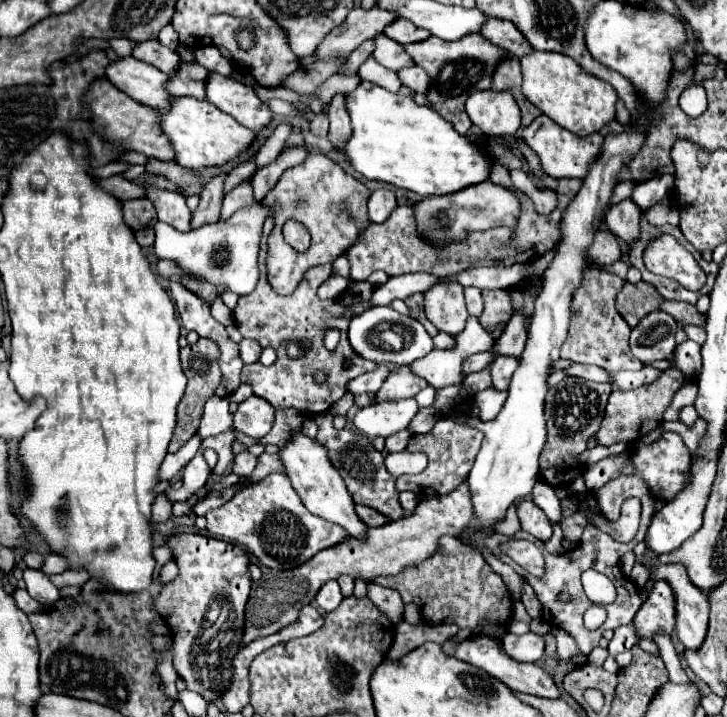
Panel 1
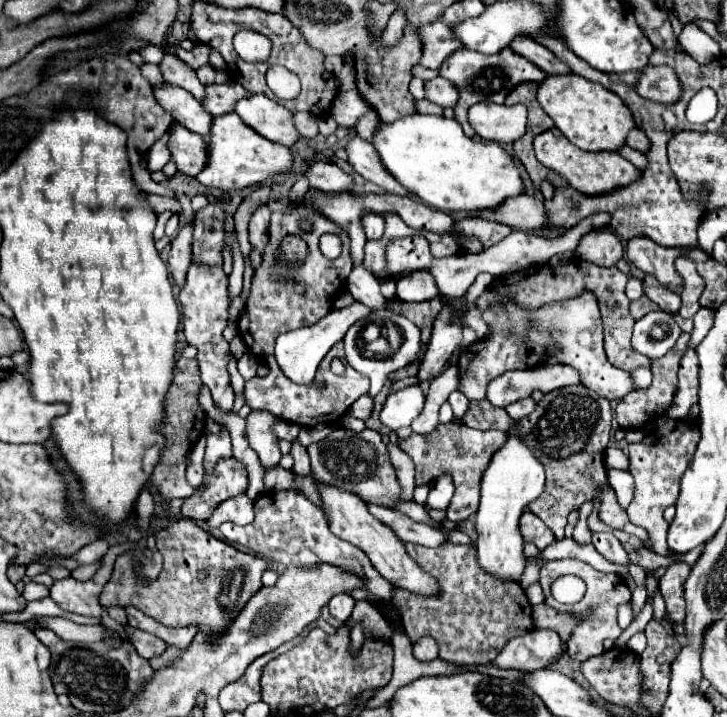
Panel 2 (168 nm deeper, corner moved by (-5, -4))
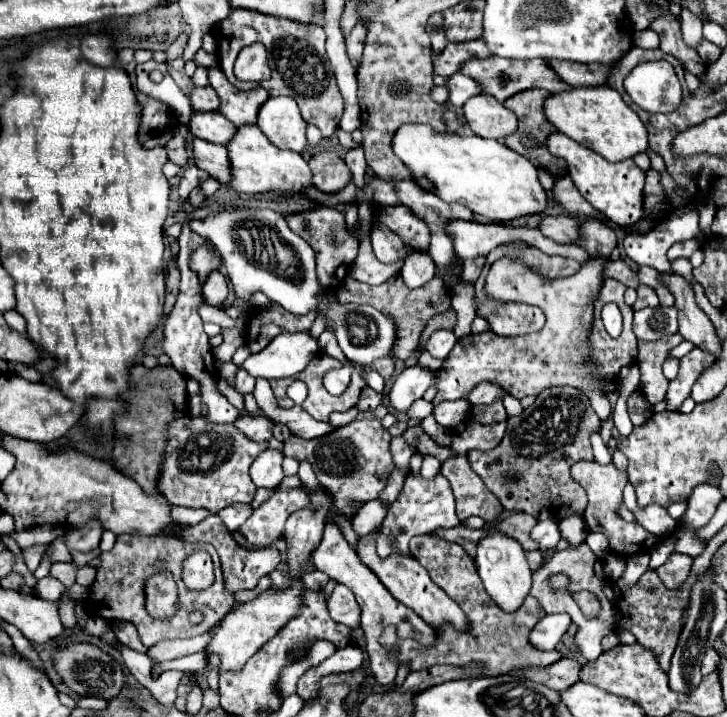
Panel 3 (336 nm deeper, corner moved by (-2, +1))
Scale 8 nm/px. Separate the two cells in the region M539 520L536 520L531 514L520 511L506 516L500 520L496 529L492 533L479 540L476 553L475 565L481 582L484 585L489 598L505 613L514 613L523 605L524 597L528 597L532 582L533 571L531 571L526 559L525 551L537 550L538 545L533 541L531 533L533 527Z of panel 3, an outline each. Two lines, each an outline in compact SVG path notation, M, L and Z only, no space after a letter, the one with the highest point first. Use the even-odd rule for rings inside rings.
M520 511L500 520L495 530L515 538L524 551L537 550L537 542L533 541L531 533L538 522L539 520L536 520L531 514Z
M495 529L477 543L475 565L489 598L496 602L500 609L505 610L505 613L514 613L523 605L524 597L529 596L533 582L534 572L528 565L522 545L515 538Z

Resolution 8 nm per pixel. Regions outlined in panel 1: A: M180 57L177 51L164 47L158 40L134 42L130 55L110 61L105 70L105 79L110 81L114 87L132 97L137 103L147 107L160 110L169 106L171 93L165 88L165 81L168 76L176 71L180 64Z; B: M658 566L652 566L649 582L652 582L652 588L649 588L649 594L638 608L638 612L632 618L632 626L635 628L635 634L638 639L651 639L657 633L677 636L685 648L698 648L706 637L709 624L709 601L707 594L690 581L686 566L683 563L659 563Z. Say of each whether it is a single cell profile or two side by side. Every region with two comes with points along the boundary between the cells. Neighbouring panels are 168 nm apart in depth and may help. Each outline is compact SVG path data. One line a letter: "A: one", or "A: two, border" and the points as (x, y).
A: two, border (130, 54), (153, 64), (168, 75)
B: two, border (652, 583), (661, 579), (671, 588), (675, 609), (674, 634)

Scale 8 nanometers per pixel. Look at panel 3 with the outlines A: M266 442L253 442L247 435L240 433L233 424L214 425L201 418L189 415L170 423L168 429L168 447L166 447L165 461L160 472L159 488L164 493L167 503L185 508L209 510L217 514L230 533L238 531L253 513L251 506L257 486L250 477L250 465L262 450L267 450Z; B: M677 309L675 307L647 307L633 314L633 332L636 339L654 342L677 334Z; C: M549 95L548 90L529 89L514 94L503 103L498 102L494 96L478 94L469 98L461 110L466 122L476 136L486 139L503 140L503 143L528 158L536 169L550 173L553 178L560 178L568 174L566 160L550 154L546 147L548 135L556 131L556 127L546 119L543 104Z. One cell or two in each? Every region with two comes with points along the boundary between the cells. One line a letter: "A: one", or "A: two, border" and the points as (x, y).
A: two, border (250, 504), (235, 502), (226, 505), (216, 513)
B: one
C: two, border (502, 103), (515, 113), (518, 121), (517, 128), (503, 140)

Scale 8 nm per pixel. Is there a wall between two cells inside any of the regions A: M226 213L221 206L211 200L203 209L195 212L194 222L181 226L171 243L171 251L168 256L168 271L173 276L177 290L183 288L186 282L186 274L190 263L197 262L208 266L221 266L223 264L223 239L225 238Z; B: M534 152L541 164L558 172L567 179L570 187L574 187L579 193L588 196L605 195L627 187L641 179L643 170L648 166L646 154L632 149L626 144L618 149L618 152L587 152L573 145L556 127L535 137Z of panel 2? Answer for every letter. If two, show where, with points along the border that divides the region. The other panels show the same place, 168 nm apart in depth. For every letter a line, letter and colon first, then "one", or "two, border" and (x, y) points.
A: two, border (194, 222), (192, 224), (191, 240), (192, 261)
B: two, border (617, 152), (630, 162), (642, 170)

